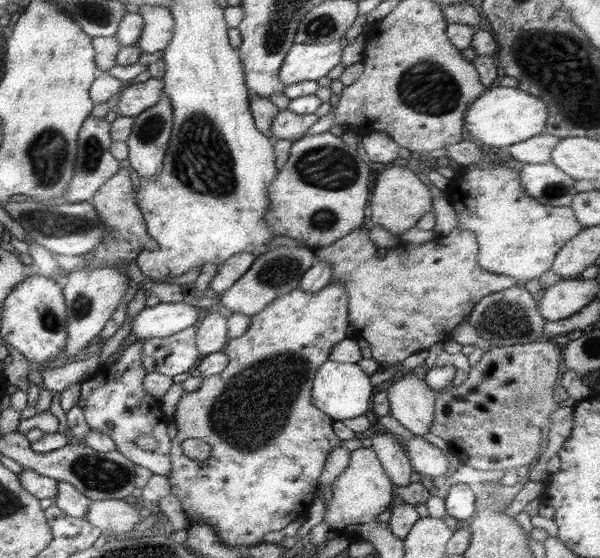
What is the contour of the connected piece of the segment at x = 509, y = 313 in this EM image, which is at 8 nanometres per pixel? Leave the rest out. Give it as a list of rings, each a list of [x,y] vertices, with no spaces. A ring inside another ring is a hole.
[[[515,284],[508,289],[497,291],[495,295],[486,295],[472,307],[470,316],[467,318],[470,326],[474,327],[476,334],[484,339],[490,347],[504,347],[522,343],[536,342],[536,339],[544,338],[542,320],[536,300],[522,284]]]

